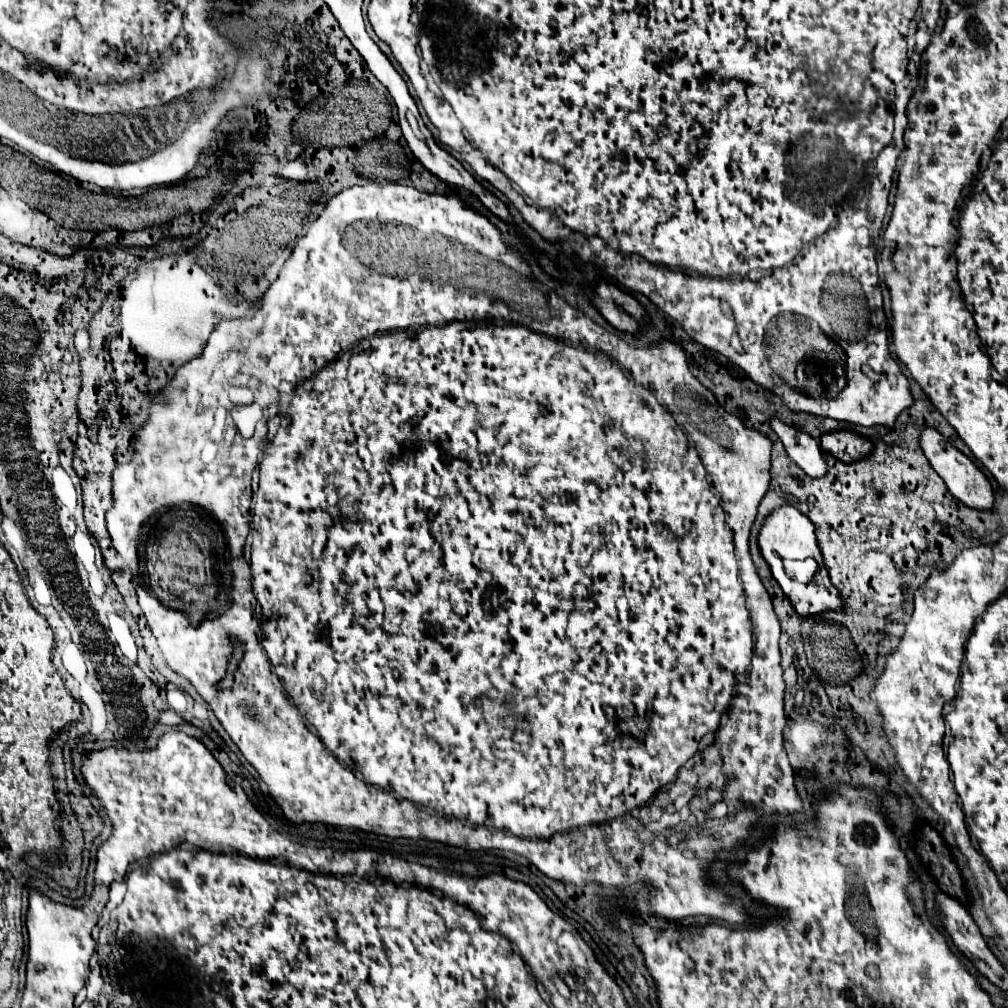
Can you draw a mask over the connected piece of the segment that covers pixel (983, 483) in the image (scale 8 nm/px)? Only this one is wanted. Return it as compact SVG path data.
M922 429L922 435L920 435L920 443L922 443L922 451L926 455L926 459L930 461L932 469L938 471L938 475L944 479L948 491L960 499L964 505L972 507L972 509L978 509L978 511L990 511L992 505L994 505L994 495L992 495L992 485L990 481L986 479L986 475L962 453L958 451L956 447L952 447L946 437L942 437L936 429Z

